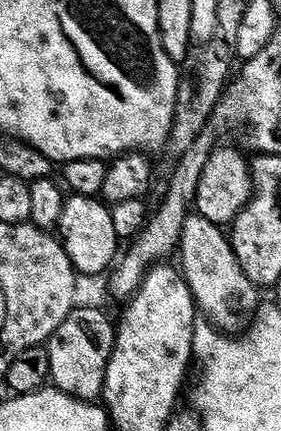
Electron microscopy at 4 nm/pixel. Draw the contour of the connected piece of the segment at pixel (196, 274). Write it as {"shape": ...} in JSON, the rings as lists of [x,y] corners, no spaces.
{"shape":[[[194,212],[186,217],[178,247],[179,256],[182,260],[181,273],[191,288],[197,309],[203,315],[205,313],[213,325],[232,328],[239,324],[241,312],[248,312],[255,306],[259,289],[249,280],[248,274],[237,260],[225,231],[204,215]]]}

